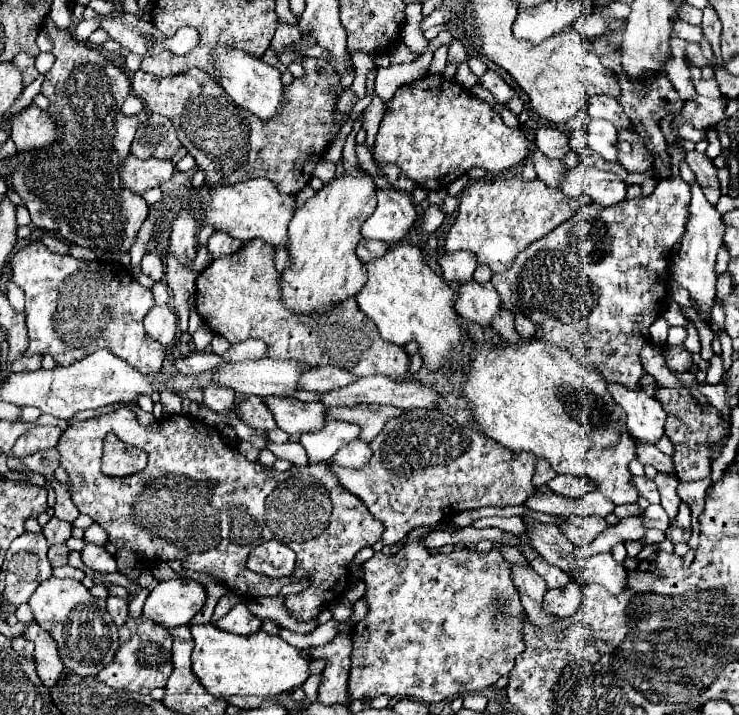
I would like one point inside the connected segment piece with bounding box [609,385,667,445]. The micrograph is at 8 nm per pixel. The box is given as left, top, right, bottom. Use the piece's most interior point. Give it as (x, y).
(646, 418)

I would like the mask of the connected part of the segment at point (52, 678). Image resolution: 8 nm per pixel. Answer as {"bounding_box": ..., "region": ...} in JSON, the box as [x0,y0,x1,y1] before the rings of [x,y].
{"bounding_box":[25,623,67,689],"region":[[[31,623],[25,629],[25,637],[31,639],[35,643],[35,667],[37,667],[37,675],[41,679],[41,683],[51,689],[53,685],[57,685],[63,675],[67,673],[63,659],[59,655],[57,643],[55,639],[43,631],[37,623]]]}

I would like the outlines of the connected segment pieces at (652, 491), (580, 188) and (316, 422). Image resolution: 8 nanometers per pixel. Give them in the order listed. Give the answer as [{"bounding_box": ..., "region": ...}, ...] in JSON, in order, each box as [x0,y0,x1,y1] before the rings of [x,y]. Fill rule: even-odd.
[{"bounding_box":[633,477,659,503],"region":[[[633,477],[633,485],[641,491],[641,497],[645,497],[649,503],[659,503],[659,491],[655,489],[655,483],[647,477]]]},{"bounding_box":[561,165,627,207],"region":[[[579,165],[567,171],[561,191],[567,197],[589,197],[589,201],[603,207],[617,205],[627,199],[627,183],[613,171],[601,171],[597,167]]]},{"bounding_box":[261,395,325,435],"region":[[[269,395],[261,399],[273,413],[277,427],[291,435],[315,431],[325,425],[323,419],[325,407],[321,403],[305,403],[293,397],[277,397],[277,395]]]}]

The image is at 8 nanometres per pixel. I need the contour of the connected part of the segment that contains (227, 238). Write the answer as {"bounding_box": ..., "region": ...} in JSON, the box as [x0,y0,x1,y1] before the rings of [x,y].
{"bounding_box":[209,231,243,259],"region":[[[215,231],[215,233],[209,237],[209,251],[211,251],[213,259],[217,259],[217,257],[221,257],[221,255],[231,255],[231,253],[239,251],[241,245],[243,245],[243,243],[241,243],[239,239],[231,237],[231,235],[225,233],[225,231]]]}

